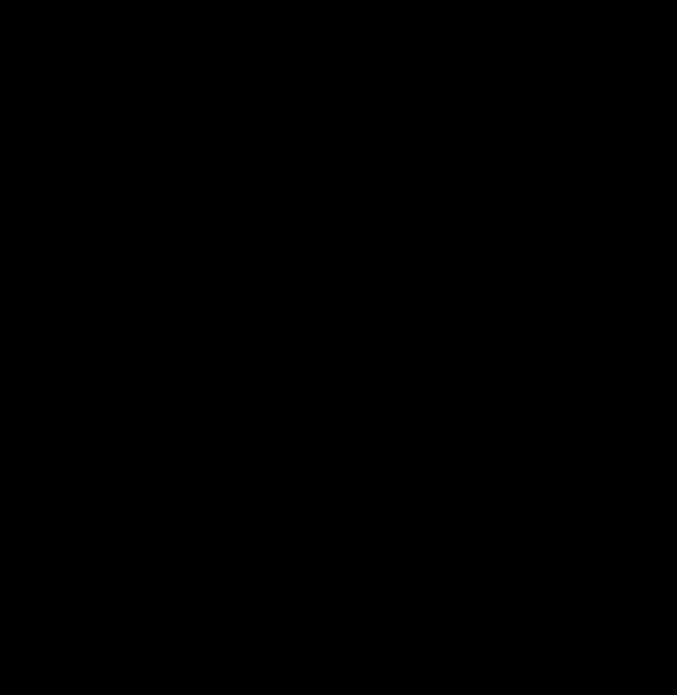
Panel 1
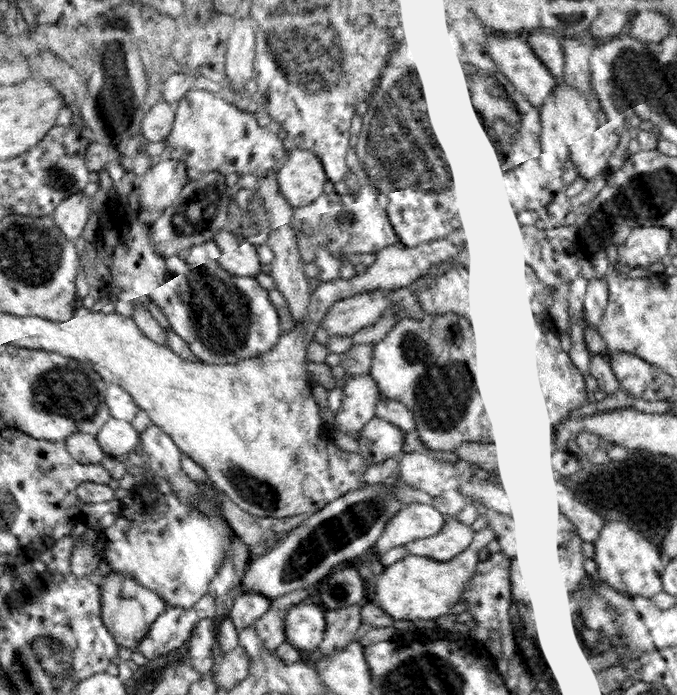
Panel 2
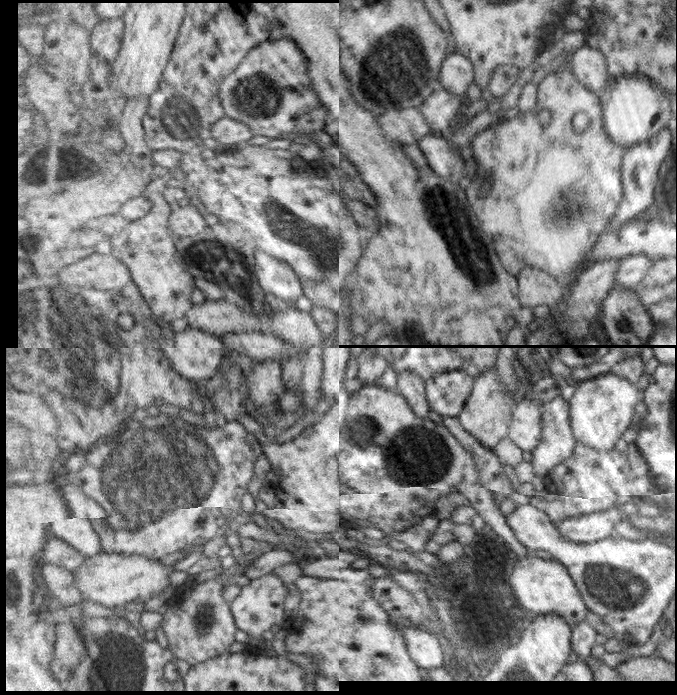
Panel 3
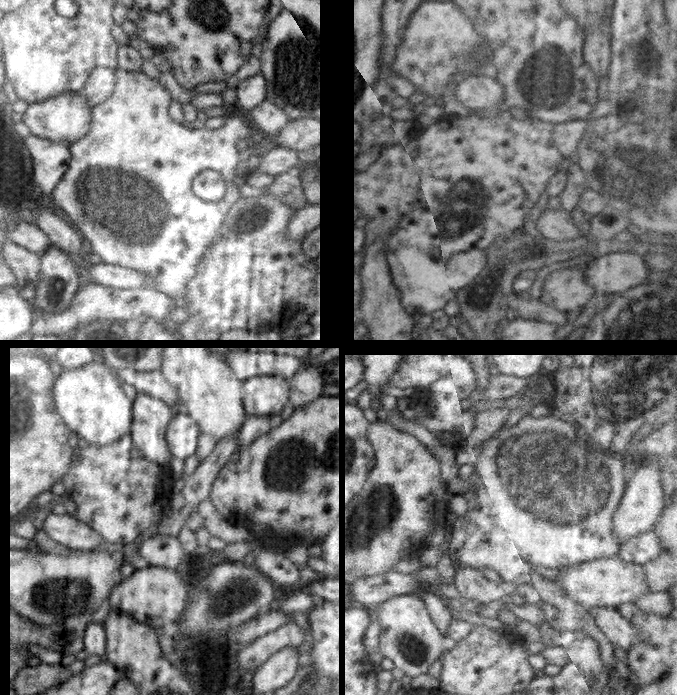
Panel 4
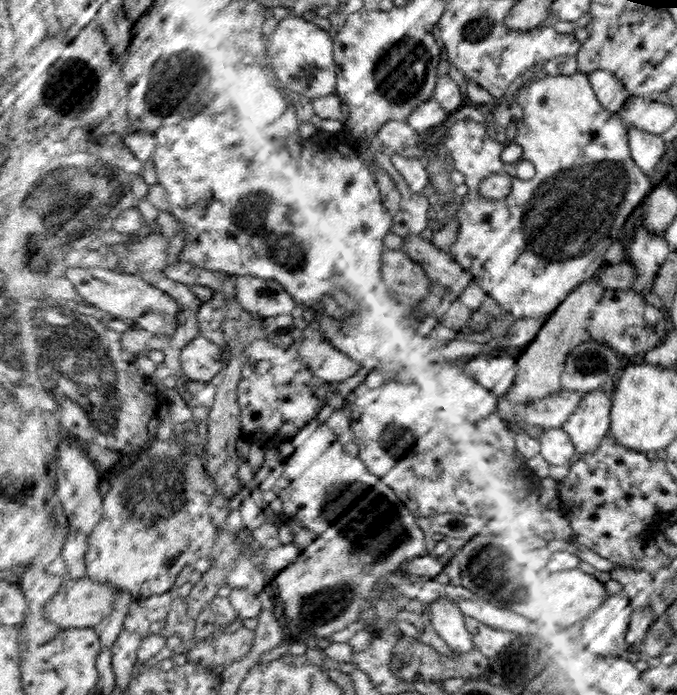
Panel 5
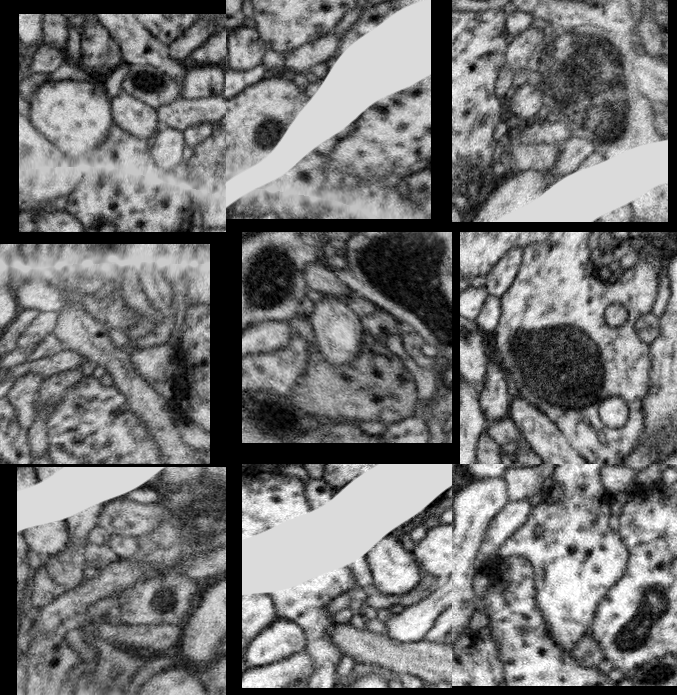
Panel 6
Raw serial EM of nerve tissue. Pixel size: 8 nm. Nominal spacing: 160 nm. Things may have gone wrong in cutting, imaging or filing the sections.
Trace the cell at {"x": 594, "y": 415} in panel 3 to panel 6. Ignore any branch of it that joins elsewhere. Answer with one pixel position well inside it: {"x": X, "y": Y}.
{"x": 72, "y": 115}

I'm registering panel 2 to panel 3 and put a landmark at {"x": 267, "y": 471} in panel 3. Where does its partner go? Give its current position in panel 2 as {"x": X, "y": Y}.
{"x": 437, "y": 246}

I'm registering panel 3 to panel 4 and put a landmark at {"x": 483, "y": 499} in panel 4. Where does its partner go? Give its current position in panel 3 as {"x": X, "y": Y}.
{"x": 228, "y": 486}

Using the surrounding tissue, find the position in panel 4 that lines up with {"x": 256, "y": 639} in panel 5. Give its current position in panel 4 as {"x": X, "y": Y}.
{"x": 456, "y": 664}

